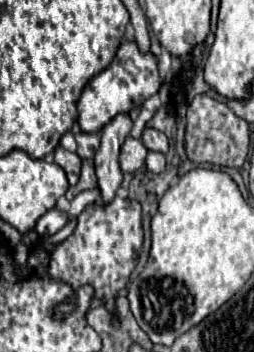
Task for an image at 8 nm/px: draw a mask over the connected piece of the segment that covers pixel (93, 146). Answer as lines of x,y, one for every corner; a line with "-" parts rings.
79,132
77,136
77,156
81,156
83,160
85,158
93,158
95,152
97,152
97,146
99,146
99,134
85,134
85,132

